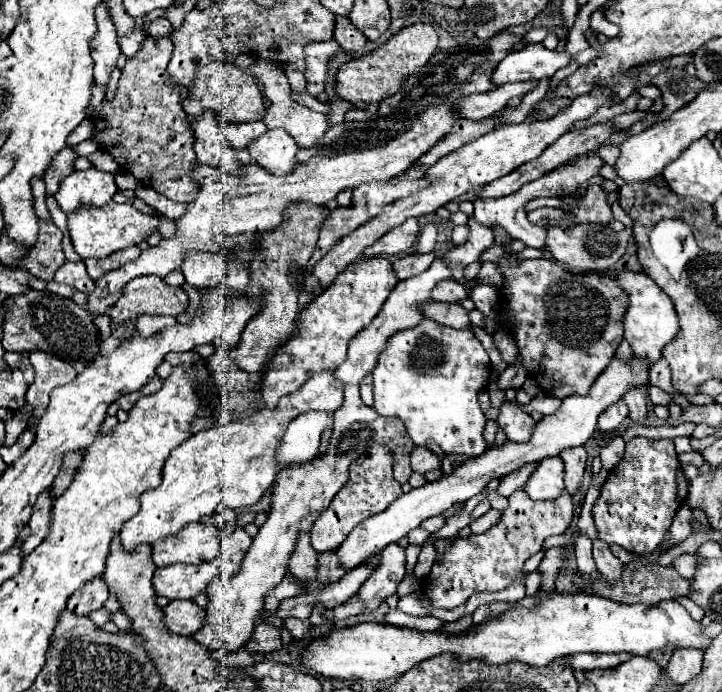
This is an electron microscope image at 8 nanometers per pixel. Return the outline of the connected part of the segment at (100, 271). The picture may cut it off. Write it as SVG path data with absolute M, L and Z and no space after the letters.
M130 246L128 250L118 250L116 254L110 254L108 258L102 258L102 260L94 260L94 258L88 258L84 260L86 268L88 268L88 274L92 280L98 280L102 278L106 272L110 270L116 270L118 266L124 266L126 262L132 262L140 256L140 248L138 246Z

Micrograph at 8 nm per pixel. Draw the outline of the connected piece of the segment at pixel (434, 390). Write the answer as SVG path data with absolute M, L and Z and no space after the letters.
M424 318L420 326L412 330L402 330L392 336L388 342L388 350L384 350L378 358L378 366L374 368L374 408L382 416L396 416L404 422L408 436L416 446L426 446L428 442L436 442L444 454L448 456L468 456L476 458L486 452L488 444L482 436L486 426L486 416L480 410L478 394L488 386L490 380L490 360L480 340L470 330L456 330L442 326L430 318Z

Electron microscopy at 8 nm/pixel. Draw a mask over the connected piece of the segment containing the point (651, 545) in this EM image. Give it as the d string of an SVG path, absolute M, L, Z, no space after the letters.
M632 438L626 442L624 458L612 468L602 486L600 498L592 508L600 540L618 544L634 554L650 554L660 546L664 532L670 528L674 514L686 502L688 480L678 462L672 440Z

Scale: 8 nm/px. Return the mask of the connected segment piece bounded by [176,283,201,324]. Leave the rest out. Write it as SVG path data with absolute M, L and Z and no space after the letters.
M188 283L183 284L183 288L186 290L189 297L189 306L185 313L177 316L177 321L179 323L189 323L196 311L199 309L199 303L201 301L201 294L199 288L194 287Z

